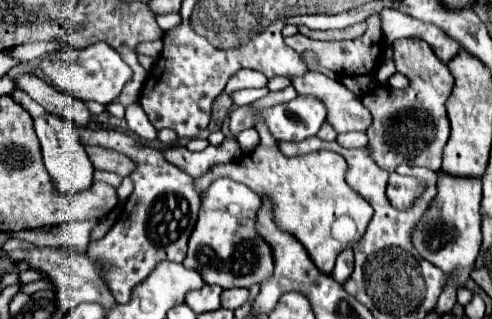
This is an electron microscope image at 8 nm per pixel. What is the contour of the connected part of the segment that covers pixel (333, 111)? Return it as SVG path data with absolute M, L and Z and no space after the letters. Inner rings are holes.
M307 71L305 75L289 79L299 95L313 95L327 105L327 121L337 133L367 131L371 127L371 113L363 107L361 99L337 79L319 71Z

